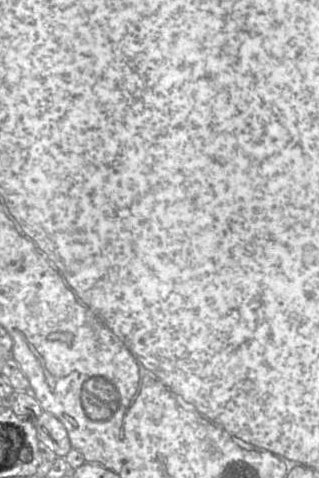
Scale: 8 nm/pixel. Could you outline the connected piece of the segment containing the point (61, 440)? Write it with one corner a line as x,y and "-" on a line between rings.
43,411
35,421
39,436
57,457
65,457
72,446
65,426
52,414

